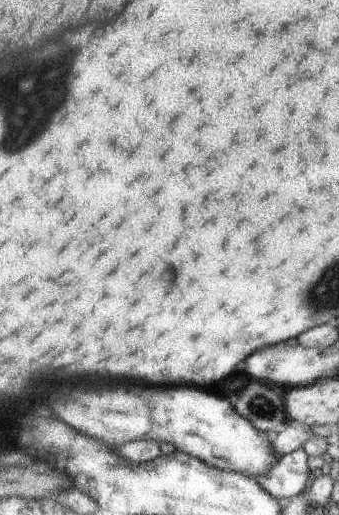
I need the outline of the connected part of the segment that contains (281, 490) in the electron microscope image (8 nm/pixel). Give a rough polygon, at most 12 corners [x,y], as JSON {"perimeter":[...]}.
{"perimeter":[[296,449],[256,480],[273,497],[307,490],[309,454]]}

